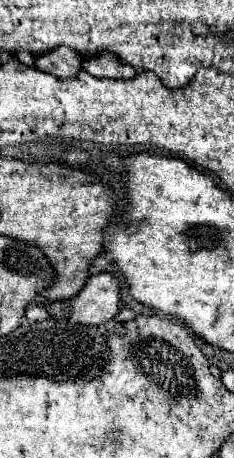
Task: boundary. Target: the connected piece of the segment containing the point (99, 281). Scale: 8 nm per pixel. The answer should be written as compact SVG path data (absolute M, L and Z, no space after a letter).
M110 273L90 275L78 295L68 301L46 303L44 307L52 319L60 319L64 313L70 323L102 325L120 309L118 281Z

